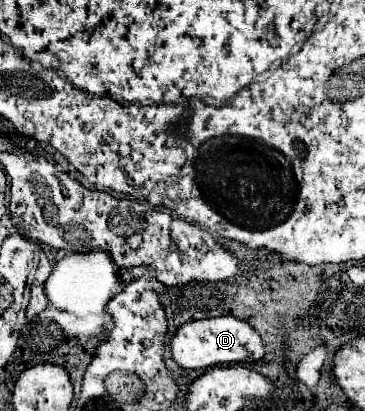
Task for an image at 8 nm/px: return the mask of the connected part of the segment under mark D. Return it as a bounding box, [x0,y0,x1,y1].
[172,317,264,369]

